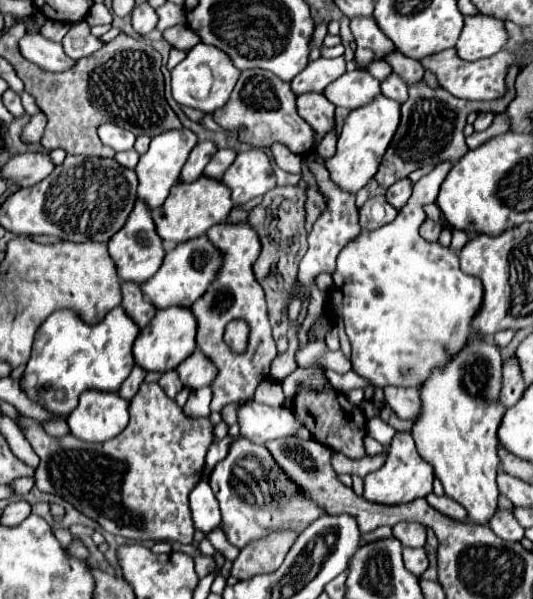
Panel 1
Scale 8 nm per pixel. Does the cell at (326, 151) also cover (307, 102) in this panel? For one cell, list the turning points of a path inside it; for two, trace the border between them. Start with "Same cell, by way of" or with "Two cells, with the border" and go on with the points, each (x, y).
Two cells, with the border (315, 144), (318, 144), (320, 142), (320, 139), (322, 139), (324, 135), (327, 135), (328, 131), (331, 131), (334, 128)

